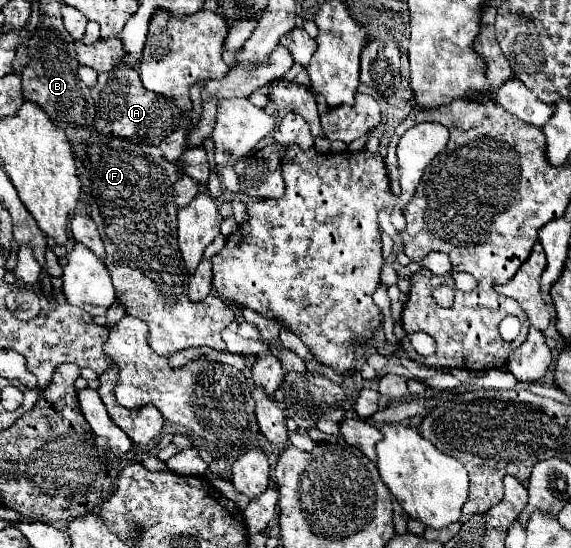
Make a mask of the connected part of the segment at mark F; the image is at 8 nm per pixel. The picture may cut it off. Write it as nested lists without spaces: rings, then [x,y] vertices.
[[[101,140],[99,144],[91,144],[87,148],[89,168],[93,168],[91,176],[91,212],[89,216],[95,220],[101,240],[107,250],[105,266],[113,278],[113,288],[117,302],[125,308],[127,314],[141,318],[149,328],[149,346],[159,356],[173,356],[179,350],[191,346],[207,346],[217,352],[225,350],[225,342],[221,338],[221,330],[235,320],[235,312],[229,304],[225,304],[217,296],[207,296],[203,302],[193,304],[187,296],[187,278],[189,272],[185,262],[181,260],[181,252],[177,246],[177,208],[173,208],[173,182],[179,178],[173,162],[161,160],[161,150],[157,146],[133,144],[129,140]]]

